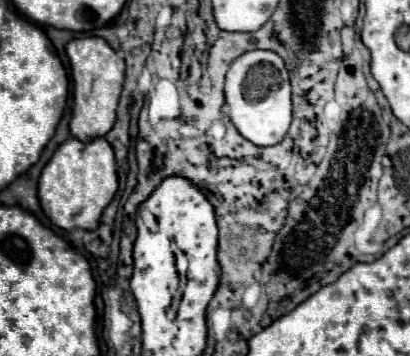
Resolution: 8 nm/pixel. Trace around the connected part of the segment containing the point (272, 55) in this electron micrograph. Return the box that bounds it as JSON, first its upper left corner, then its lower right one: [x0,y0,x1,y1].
[224,50,292,148]

